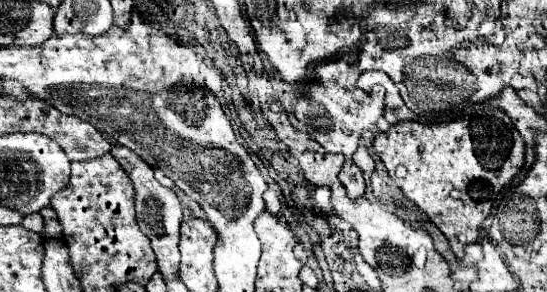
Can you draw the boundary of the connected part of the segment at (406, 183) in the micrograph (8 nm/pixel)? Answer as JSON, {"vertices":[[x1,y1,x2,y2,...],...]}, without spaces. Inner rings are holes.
{"vertices":[[475,105,475,111,477,115,449,123,397,123,387,133,379,133,373,143,389,177,441,229,459,259,465,247,477,241,479,227,489,217,497,195,525,167,527,149,503,109]]}

